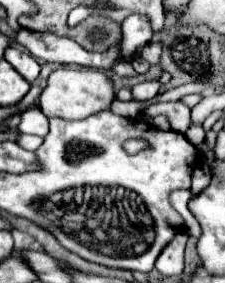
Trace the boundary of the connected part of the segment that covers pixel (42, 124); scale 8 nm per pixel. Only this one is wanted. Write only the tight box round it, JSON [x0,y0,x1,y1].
[19,108,49,136]

